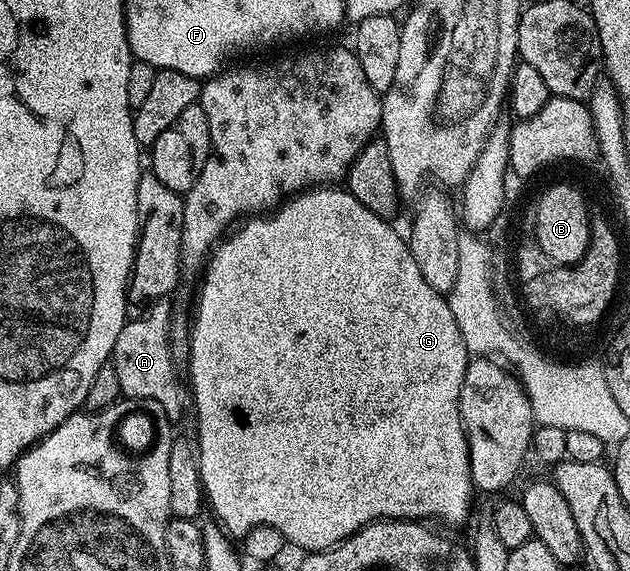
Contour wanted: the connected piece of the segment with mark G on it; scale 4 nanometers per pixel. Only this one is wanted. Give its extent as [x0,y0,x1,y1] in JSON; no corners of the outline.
[187,187,475,551]

